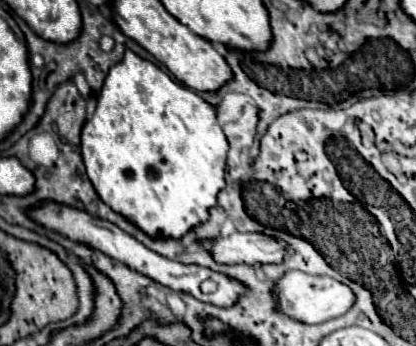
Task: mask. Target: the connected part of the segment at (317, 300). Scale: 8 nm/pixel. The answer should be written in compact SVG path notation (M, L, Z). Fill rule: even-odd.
M294 269L292 271L286 271L276 281L272 293L274 293L276 303L278 303L278 307L280 307L282 313L286 313L294 321L300 321L300 323L306 323L306 325L316 325L316 323L324 323L328 319L340 317L354 303L354 293L346 285L338 283L336 279L308 275L308 273L294 271Z

